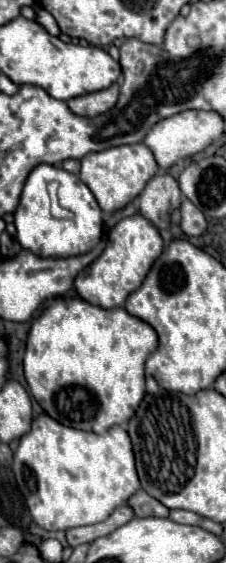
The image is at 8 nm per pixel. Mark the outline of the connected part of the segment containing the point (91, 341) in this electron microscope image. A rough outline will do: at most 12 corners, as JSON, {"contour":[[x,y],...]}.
{"contour":[[58,297],[24,377],[52,419],[104,433],[144,397],[156,331]]}

